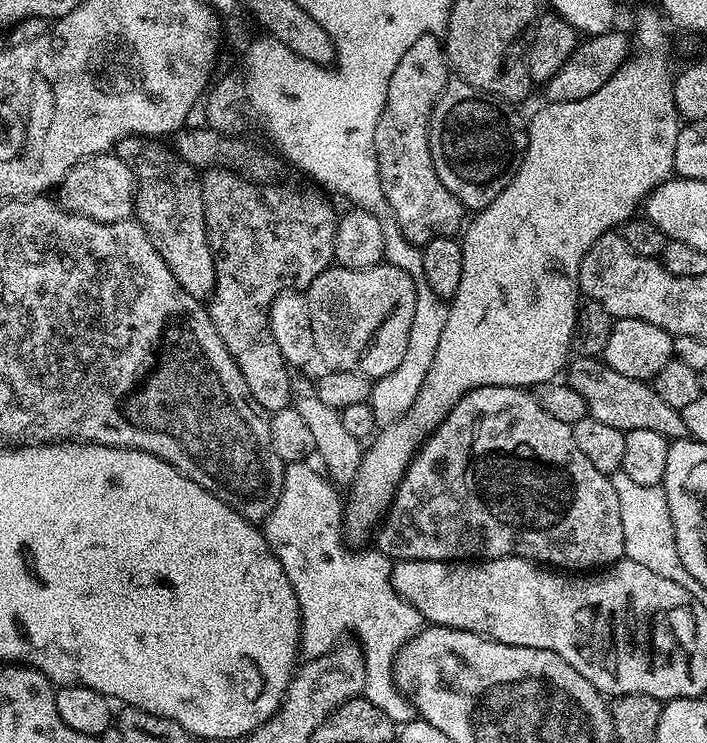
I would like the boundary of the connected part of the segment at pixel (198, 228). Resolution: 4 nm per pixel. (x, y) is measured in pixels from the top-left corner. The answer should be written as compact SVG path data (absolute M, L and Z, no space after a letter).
M128 136L114 152L132 167L136 176L134 216L150 238L154 250L170 266L170 274L194 299L204 302L216 289L216 254L208 240L206 214L202 198L202 176L167 143L156 138Z

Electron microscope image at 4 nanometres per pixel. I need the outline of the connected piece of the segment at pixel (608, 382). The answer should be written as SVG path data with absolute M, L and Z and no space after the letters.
M573 359L566 368L566 382L571 388L578 390L582 398L586 398L588 414L598 418L598 422L606 422L606 426L614 426L614 430L654 430L654 434L662 434L669 442L688 436L688 427L681 409L671 408L667 402L662 402L651 383L625 378L618 374L618 370L610 370L603 359Z

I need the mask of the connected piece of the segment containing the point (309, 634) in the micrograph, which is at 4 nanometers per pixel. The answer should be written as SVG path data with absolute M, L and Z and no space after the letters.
M292 462L284 469L282 494L274 506L274 510L263 521L262 531L272 547L272 553L282 562L282 570L286 570L286 578L290 578L290 586L294 586L294 594L300 607L300 650L304 660L322 658L322 654L332 651L338 641L347 632L353 632L355 643L360 645L366 664L366 686L362 693L364 699L374 702L378 710L386 714L397 726L408 724L417 719L418 713L411 699L401 692L396 684L396 655L404 649L411 636L420 633L426 621L418 614L409 600L404 600L392 585L393 561L386 554L375 550L353 550L346 543L344 534L344 504L336 496L320 496L320 476L308 465L308 462Z

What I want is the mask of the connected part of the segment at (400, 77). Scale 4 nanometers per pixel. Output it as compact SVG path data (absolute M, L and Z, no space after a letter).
M433 34L417 38L390 74L386 106L382 106L382 118L378 118L378 130L374 130L374 150L386 202L390 202L402 234L410 243L421 246L434 238L455 237L466 224L464 204L442 186L428 145L430 114L449 79L450 65L441 37Z

